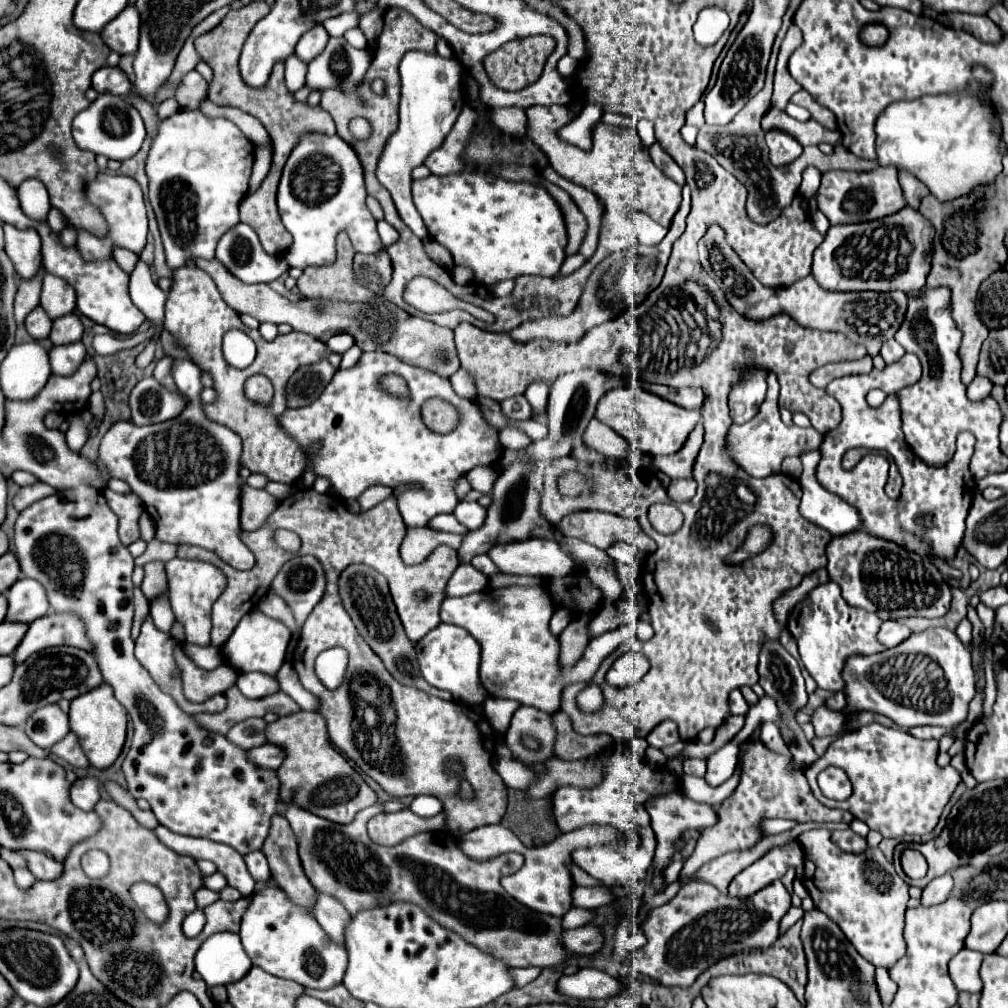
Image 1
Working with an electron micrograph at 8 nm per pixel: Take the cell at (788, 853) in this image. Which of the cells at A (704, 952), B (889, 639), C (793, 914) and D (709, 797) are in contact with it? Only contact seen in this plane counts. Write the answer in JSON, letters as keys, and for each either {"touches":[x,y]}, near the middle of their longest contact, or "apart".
{"A":{"touches":[755,892]},"B":"apart","C":"apart","D":"apart"}

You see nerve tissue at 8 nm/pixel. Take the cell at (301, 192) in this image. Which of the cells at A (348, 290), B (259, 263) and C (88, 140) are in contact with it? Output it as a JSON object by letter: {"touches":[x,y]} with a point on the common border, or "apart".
{"A":{"touches":[335,250]},"B":{"touches":[285,260]},"C":"apart"}

